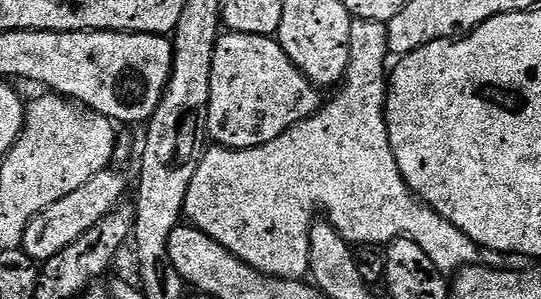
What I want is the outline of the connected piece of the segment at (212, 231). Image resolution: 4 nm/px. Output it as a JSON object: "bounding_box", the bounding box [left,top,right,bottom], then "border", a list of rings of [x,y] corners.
{"bounding_box":[184,17,478,281],"border":[[[362,17],[356,18],[351,23],[351,43],[349,46],[351,47],[351,59],[345,72],[345,80],[339,89],[341,94],[334,101],[329,102],[328,100],[325,104],[322,104],[315,116],[295,123],[295,127],[283,131],[283,135],[279,135],[279,139],[271,139],[271,143],[263,143],[254,149],[206,148],[203,159],[199,163],[199,171],[195,171],[195,179],[191,179],[191,187],[187,191],[184,216],[187,218],[188,224],[196,227],[199,231],[203,231],[208,237],[215,239],[223,247],[227,247],[239,260],[247,263],[255,271],[264,273],[267,277],[281,277],[285,281],[300,281],[309,272],[309,256],[311,255],[309,232],[315,218],[318,216],[317,208],[320,205],[325,208],[326,213],[324,214],[332,222],[333,226],[337,228],[339,235],[343,235],[343,239],[354,247],[359,245],[384,246],[386,243],[394,241],[397,237],[409,237],[415,243],[419,243],[419,247],[423,247],[423,251],[427,251],[431,263],[435,263],[435,267],[439,267],[439,271],[446,275],[456,274],[464,269],[466,265],[478,264],[478,245],[467,235],[463,235],[463,231],[459,231],[459,227],[455,227],[455,223],[443,219],[443,215],[439,215],[429,205],[414,197],[408,183],[406,183],[399,171],[399,163],[395,163],[395,155],[391,151],[389,132],[385,122],[385,95],[387,92],[387,65],[385,69],[385,60],[390,60],[391,57],[388,24],[383,21],[363,19]]]}

